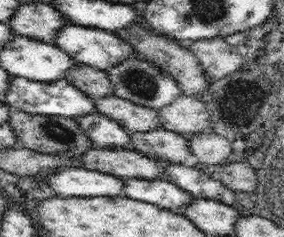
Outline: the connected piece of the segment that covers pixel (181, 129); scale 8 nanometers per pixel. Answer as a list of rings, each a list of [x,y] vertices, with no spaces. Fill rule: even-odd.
[[[181,94],[163,109],[157,110],[157,118],[165,130],[180,135],[193,135],[209,130],[209,111],[200,97]]]

